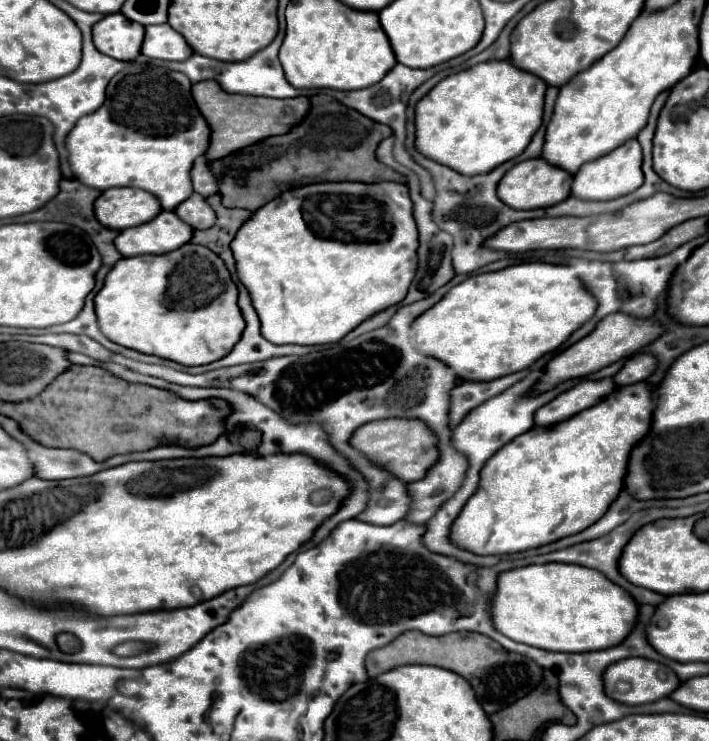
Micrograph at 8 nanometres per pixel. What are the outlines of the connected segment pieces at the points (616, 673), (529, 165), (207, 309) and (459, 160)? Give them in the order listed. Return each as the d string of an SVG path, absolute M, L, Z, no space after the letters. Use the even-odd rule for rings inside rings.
M627 658L617 664L611 664L605 672L607 696L611 696L613 700L619 700L621 704L631 704L631 706L661 700L661 698L669 696L677 686L679 686L679 680L671 668L667 668L659 662L647 660L647 658Z
M533 158L533 160L525 160L525 162L515 164L501 178L501 182L497 186L497 196L499 196L499 200L503 200L503 204L507 204L509 208L515 208L515 210L549 208L569 196L571 182L573 182L573 176L567 176L567 172L563 172L561 168L551 168L545 160Z
M183 244L161 256L121 258L109 270L93 302L99 330L111 342L183 366L221 360L239 342L245 328L237 306L237 286L223 260L197 244Z
M509 60L483 62L459 74L447 76L427 96L423 96L417 102L415 150L463 176L487 174L499 164L517 158L527 148L533 134L541 126L545 90L547 90L547 84L541 78L527 74L523 70L517 70L515 66L511 66Z

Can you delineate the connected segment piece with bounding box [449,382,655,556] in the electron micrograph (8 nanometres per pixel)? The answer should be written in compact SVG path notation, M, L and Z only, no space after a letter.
M645 382L617 388L595 408L587 408L579 412L579 416L551 428L531 428L505 444L483 466L479 488L451 524L449 538L459 548L477 556L499 556L551 544L597 522L623 488L627 452L631 452L651 428L653 390L655 388Z

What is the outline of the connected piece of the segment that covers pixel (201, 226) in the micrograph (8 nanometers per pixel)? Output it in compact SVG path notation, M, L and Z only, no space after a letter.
M193 194L175 208L175 214L195 230L205 230L215 224L215 212L209 208L203 196Z

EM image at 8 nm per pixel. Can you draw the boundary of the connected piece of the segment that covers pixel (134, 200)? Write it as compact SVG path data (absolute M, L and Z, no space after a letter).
M111 188L95 200L97 220L117 232L151 222L159 212L159 200L139 188Z

